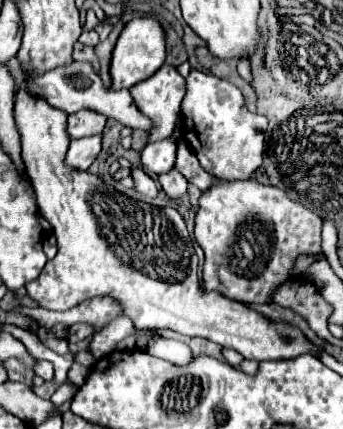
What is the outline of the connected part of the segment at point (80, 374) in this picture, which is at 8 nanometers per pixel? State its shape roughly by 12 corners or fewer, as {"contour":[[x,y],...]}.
{"contour":[[77,364],[69,368],[69,382],[81,386],[89,368]]}

